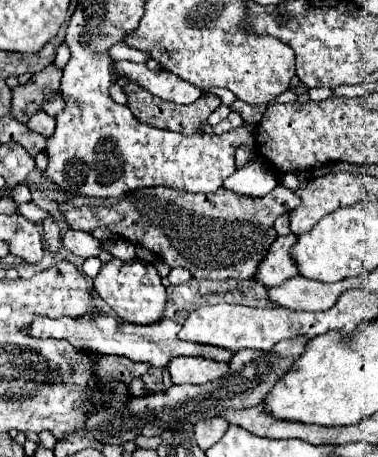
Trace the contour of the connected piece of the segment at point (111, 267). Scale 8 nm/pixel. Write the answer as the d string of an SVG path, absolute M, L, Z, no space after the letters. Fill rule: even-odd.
M110 259L100 267L100 273L94 279L94 291L116 311L120 319L126 323L150 325L162 319L166 307L166 289L160 283L160 275L152 263L140 261L122 261Z

